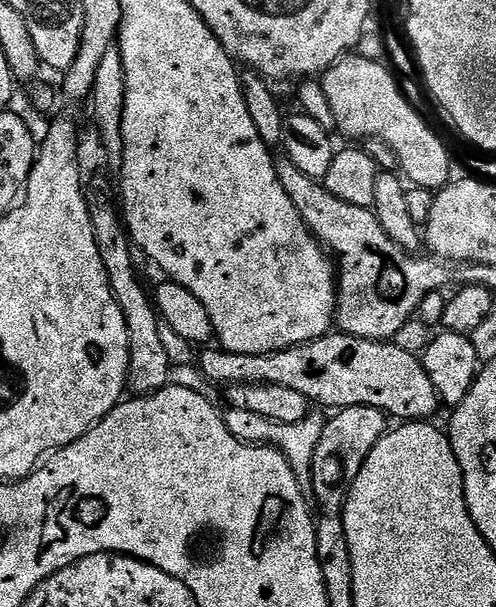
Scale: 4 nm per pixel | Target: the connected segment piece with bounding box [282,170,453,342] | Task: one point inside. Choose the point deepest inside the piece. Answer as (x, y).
(380, 286)

